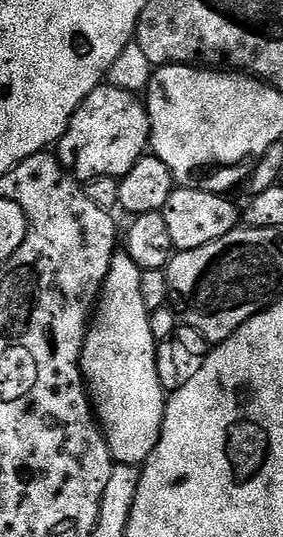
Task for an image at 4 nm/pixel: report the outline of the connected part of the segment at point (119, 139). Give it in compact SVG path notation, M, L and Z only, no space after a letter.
M103 84L82 101L72 116L64 136L56 143L56 157L83 184L89 183L89 178L120 180L147 153L149 141L147 103L137 94L124 92L124 88Z

